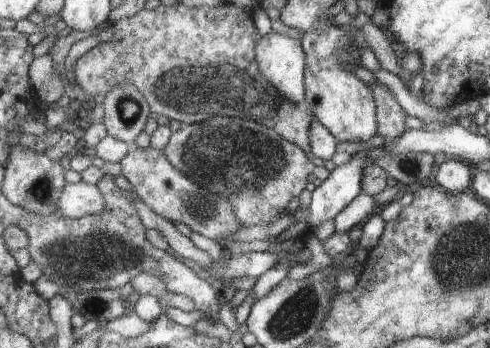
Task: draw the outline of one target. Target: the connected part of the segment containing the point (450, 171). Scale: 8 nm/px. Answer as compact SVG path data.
M455 158L437 166L431 182L449 192L463 192L471 189L473 173L470 163Z

